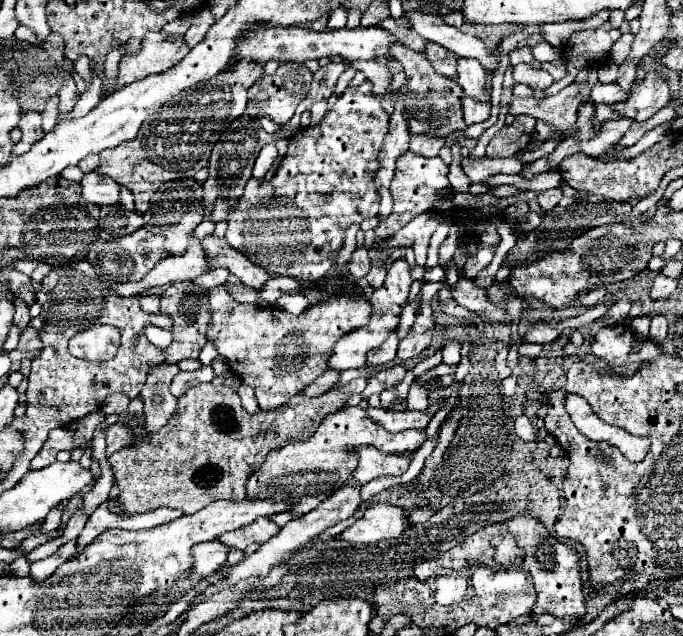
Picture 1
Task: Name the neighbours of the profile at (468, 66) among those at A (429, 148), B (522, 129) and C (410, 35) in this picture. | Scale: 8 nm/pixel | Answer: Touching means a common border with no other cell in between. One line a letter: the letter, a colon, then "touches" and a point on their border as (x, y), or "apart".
A: apart
B: apart
C: apart

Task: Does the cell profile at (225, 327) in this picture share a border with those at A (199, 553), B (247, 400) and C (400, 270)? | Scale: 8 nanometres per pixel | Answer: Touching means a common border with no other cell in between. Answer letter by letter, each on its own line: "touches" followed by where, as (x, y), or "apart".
A: apart
B: touches (253, 392)
C: touches (352, 331)

